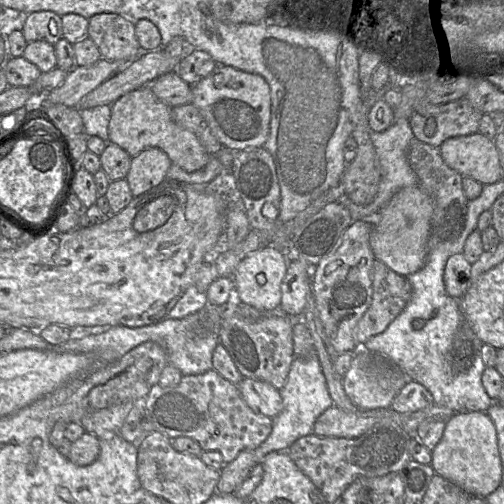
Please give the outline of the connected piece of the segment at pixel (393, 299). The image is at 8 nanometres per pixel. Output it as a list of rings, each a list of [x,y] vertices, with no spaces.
[[[376,259],[372,269],[372,290],[371,304],[353,332],[358,345],[383,333],[404,310],[412,295],[412,286],[407,277],[395,273]]]

